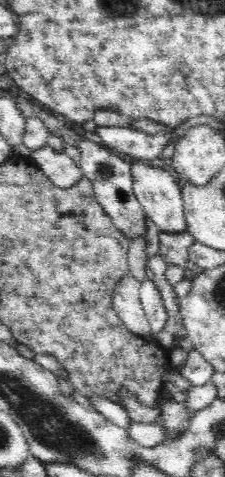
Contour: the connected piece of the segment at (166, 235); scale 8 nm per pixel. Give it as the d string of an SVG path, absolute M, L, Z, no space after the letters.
M188 231L159 232L159 252L166 264L178 264L185 267L191 246L196 243L195 237Z

